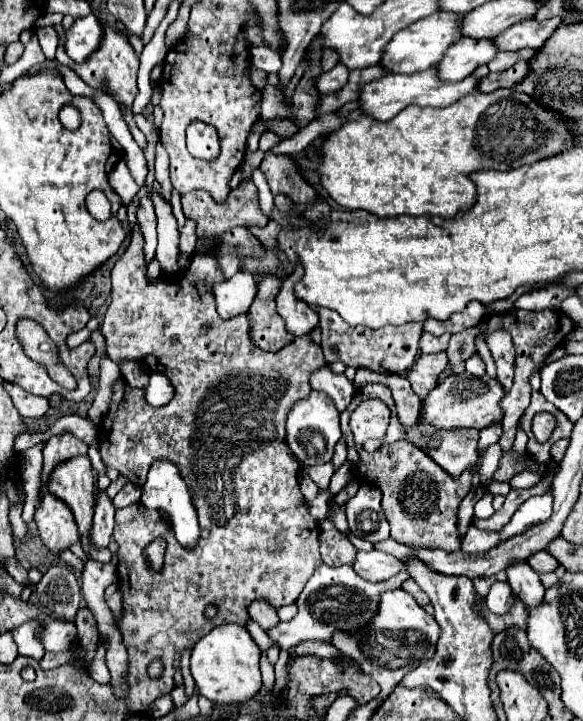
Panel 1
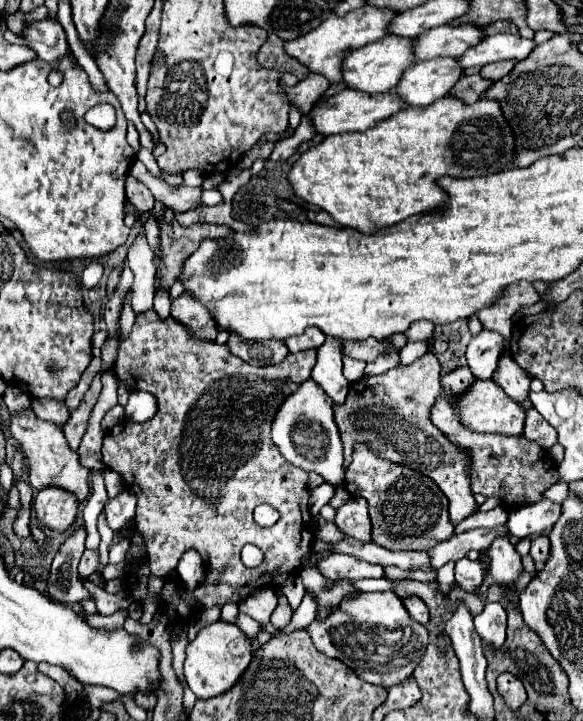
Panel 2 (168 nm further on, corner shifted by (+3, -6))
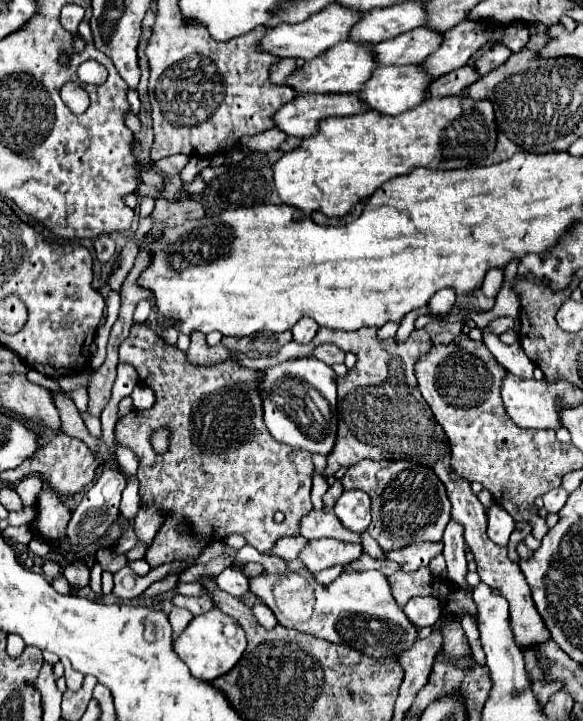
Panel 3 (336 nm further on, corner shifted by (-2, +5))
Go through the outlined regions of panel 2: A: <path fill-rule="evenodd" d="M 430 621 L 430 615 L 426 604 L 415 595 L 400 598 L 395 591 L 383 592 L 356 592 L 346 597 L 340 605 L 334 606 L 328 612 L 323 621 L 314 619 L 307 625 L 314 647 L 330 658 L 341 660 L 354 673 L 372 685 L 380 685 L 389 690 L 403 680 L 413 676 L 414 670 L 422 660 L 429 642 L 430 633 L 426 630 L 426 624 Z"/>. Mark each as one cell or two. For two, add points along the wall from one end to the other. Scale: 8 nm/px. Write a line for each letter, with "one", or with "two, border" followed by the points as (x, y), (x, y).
A: two, border (403, 599), (402, 603), (405, 609), (417, 621), (425, 625)

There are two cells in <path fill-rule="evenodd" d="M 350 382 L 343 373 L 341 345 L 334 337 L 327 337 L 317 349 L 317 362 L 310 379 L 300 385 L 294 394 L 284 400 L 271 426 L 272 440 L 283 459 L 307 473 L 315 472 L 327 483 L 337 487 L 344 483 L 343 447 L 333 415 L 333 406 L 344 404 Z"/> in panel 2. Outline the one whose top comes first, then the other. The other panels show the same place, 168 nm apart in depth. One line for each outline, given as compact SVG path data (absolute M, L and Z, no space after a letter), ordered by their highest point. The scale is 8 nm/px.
M327 337L317 349L317 362L310 379L326 391L335 405L344 404L351 385L343 373L341 345L336 338Z
M312 379L300 385L284 400L271 426L272 440L283 459L307 473L315 472L327 483L337 487L344 483L343 447L333 415L335 402Z

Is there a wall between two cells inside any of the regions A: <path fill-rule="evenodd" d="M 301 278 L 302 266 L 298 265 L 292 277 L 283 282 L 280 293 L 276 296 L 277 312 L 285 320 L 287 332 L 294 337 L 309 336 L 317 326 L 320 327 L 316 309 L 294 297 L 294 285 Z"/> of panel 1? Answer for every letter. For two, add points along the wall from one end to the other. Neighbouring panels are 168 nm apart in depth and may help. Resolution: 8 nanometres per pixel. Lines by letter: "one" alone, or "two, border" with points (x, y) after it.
A: one

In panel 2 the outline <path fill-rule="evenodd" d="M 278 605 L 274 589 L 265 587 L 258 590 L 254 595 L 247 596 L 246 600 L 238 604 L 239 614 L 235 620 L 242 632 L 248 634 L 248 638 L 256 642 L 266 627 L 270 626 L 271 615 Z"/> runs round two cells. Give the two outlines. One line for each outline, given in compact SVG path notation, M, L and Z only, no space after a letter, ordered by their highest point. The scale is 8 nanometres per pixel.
M265 587L258 590L254 595L247 596L246 600L238 604L240 613L251 616L260 625L270 626L271 615L278 605L278 600L274 594L274 589Z
M239 613L237 616L235 623L241 628L242 632L248 634L250 640L256 642L257 636L266 629L266 626L260 625L257 620L253 620L253 618L247 616L247 614Z

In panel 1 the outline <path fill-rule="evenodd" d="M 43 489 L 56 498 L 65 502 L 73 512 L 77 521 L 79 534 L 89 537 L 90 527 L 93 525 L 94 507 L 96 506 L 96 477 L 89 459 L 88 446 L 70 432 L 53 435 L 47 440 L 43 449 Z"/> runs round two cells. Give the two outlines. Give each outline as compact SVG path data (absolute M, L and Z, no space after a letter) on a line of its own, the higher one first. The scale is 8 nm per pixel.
M70 432L53 435L47 440L45 449L43 449L42 493L46 492L47 479L49 479L49 473L52 468L57 466L57 463L78 455L88 455L88 446L85 442L70 434Z
M89 455L72 456L57 463L47 479L46 491L65 502L77 521L79 534L89 537L96 506L96 477Z

